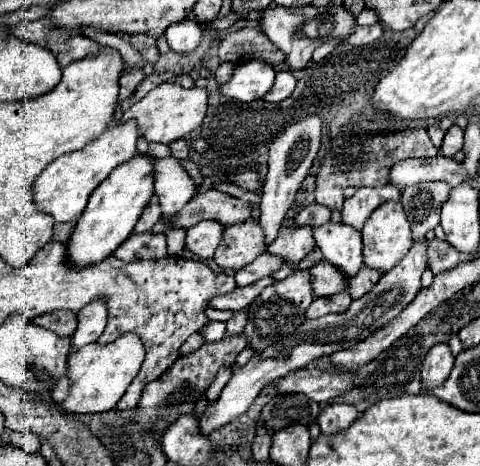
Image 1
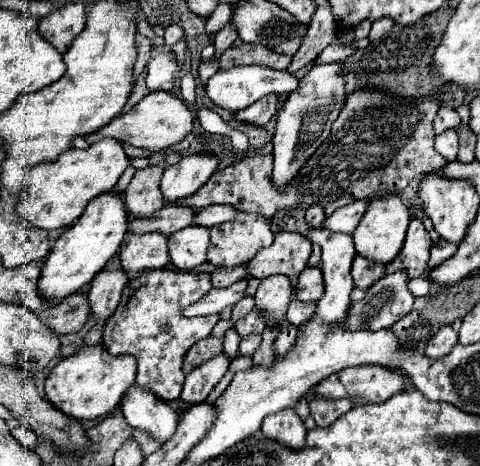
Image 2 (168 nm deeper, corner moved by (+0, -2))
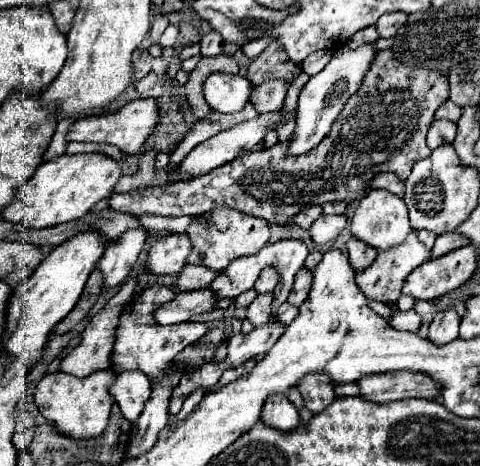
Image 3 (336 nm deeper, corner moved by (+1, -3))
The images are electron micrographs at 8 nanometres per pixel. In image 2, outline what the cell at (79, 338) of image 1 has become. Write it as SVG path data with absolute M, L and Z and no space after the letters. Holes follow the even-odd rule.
M114 255L108 265L92 279L92 287L88 291L90 309L96 319L108 319L120 301L122 289L128 283L128 277L124 273L124 267L120 263L120 257Z

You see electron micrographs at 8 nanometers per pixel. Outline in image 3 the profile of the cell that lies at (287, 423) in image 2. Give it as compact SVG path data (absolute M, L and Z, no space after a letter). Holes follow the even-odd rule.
M271 396L267 400L267 404L263 406L261 420L267 426L273 426L277 430L291 432L299 424L299 412L297 412L297 408L285 396Z

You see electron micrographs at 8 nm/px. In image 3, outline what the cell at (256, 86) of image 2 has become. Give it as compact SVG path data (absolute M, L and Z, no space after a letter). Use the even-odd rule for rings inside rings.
M211 74L203 84L207 104L217 112L239 112L253 92L253 84L239 74Z

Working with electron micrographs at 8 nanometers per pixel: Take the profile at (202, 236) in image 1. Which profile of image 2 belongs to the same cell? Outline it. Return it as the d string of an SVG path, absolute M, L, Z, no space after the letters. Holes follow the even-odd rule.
M186 227L168 237L170 261L182 269L190 271L206 261L208 251L208 227Z

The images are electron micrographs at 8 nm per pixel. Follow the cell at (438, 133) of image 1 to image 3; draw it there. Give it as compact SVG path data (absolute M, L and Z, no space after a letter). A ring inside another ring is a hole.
M447 100L437 112L435 112L435 118L437 120L441 120L441 118L447 118L447 120L451 120L451 122L457 122L459 118L461 118L461 108L459 106L455 106L451 100Z

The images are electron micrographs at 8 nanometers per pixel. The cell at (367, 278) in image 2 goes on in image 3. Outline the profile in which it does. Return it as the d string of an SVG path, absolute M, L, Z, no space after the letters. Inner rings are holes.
M351 238L347 242L347 252L349 252L349 264L355 272L369 268L371 262L375 262L375 258L377 258L375 248L371 248L371 246L355 240L355 238Z

